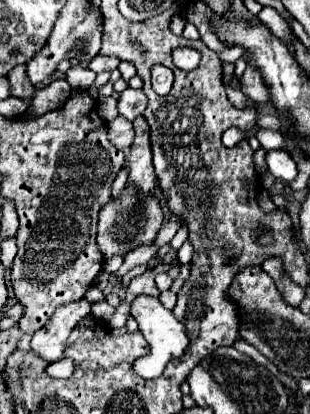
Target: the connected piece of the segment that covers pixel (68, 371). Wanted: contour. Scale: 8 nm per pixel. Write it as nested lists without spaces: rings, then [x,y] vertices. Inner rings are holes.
[[[63,358],[58,362],[47,366],[46,373],[54,378],[69,378],[75,369],[74,361],[71,358]]]

